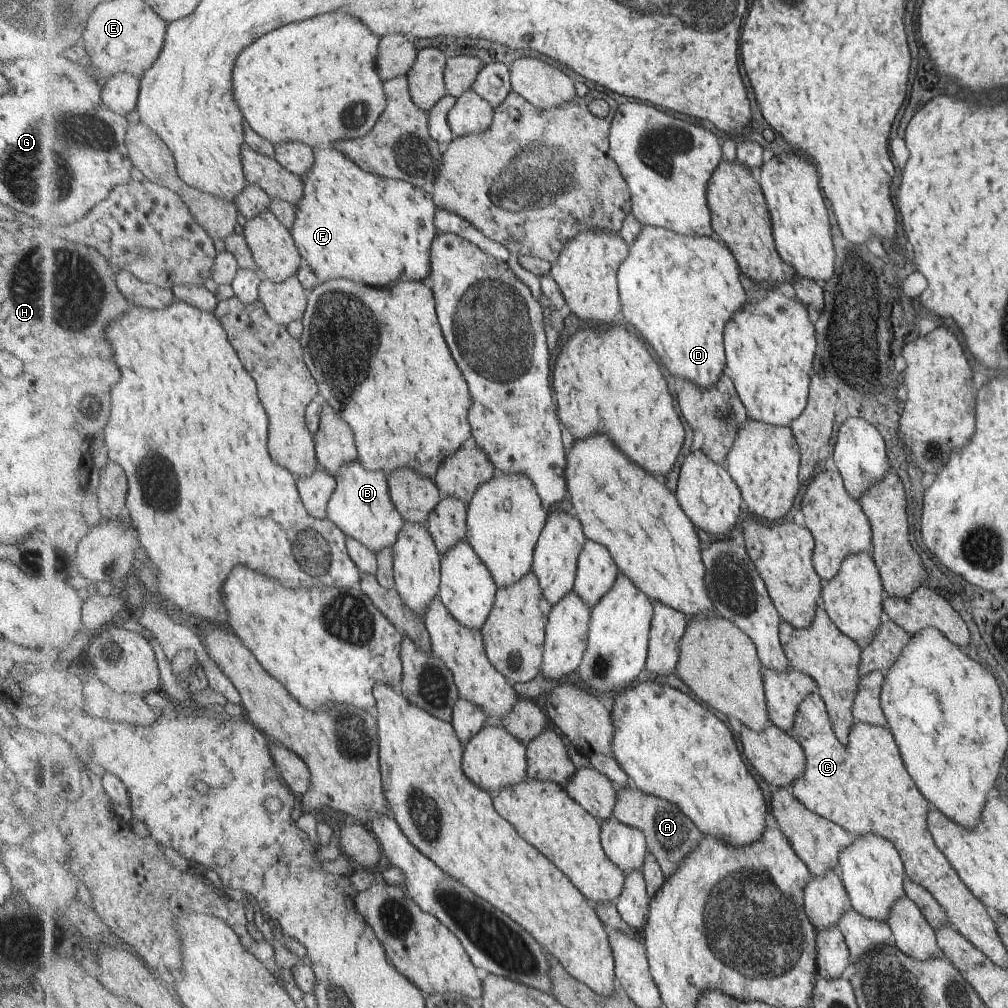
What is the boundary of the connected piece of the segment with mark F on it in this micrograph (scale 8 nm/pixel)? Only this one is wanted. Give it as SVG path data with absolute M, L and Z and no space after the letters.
M316 146L314 148L314 155L315 164L313 168L303 176L305 185L304 195L296 204L296 221L291 231L302 257L314 268L321 282L331 279L348 278L349 280L353 280L353 282L359 282L359 284L383 288L394 285L399 281L407 282L429 279L431 270L431 247L435 237L439 235L434 223L439 208L434 201L431 188L416 187L410 182L392 179L365 170L355 161L352 161L342 150L339 150L337 146Z

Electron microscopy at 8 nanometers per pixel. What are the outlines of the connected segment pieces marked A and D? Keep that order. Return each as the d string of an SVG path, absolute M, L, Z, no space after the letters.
M635 786L618 788L618 801L615 805L614 817L632 827L640 828L646 834L648 850L651 851L659 861L665 876L672 877L679 864L690 854L697 850L701 841L706 837L702 830L689 818L674 802L655 795L650 795L639 790Z
M645 225L637 235L637 238L632 242L629 256L620 266L618 283L620 286L620 294L622 296L621 318L623 318L623 314L625 314L627 322L631 322L631 324L643 334L645 340L653 346L653 350L657 352L657 355L662 360L665 367L671 372L676 380L678 379L680 383L683 380L693 381L700 387L710 387L717 384L717 381L722 377L722 374L727 372L726 348L724 347L726 324L734 317L734 314L737 313L739 309L742 309L743 305L752 298L752 288L747 280L744 279L738 260L735 258L735 255L726 243L723 243L717 236L704 237L699 235L684 235L672 231L671 229L666 229L665 227Z

